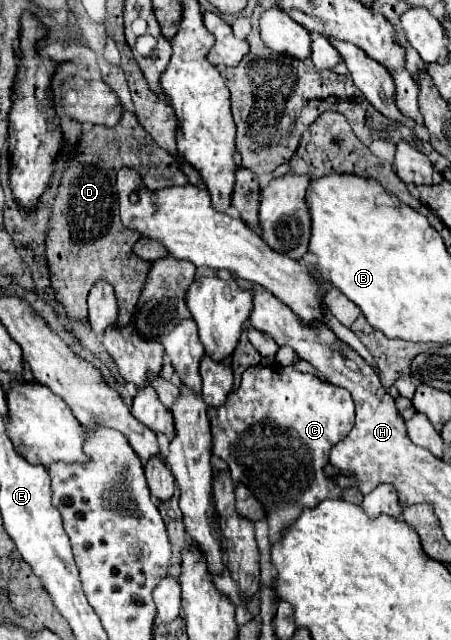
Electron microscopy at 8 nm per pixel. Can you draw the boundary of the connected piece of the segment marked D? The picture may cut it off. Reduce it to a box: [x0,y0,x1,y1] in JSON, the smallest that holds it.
[46,111,188,327]

